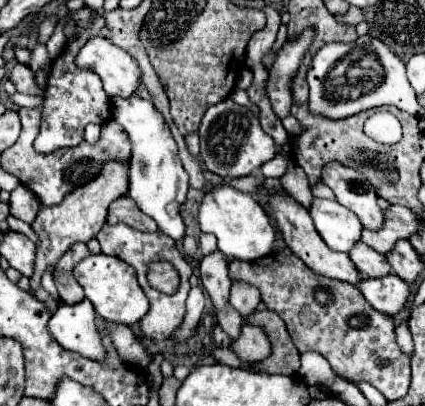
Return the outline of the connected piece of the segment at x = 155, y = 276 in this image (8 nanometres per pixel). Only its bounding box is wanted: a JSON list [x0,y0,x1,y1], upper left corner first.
[148,261,180,295]

